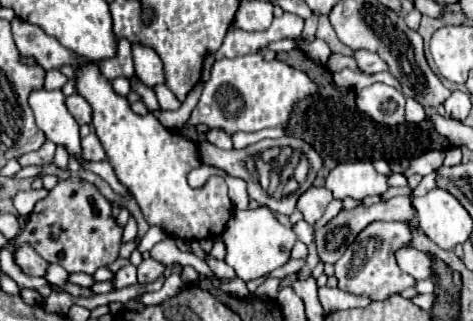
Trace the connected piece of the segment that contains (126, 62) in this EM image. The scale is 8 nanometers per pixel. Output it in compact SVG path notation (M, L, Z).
M121 39L119 47L117 47L117 57L101 61L99 69L107 77L107 81L113 81L115 77L127 77L131 81L135 77L133 57L131 57L131 43L127 39Z

